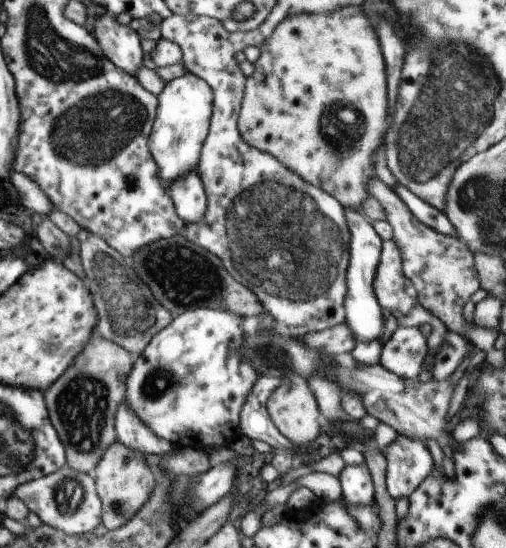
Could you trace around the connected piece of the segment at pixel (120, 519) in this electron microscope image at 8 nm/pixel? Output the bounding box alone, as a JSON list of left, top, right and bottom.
[93,440,156,530]

